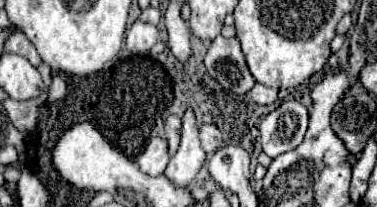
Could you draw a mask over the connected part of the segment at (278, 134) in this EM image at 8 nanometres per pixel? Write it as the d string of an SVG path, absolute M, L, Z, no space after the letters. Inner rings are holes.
M285 101L273 109L259 125L263 151L275 159L281 153L295 149L307 131L309 111L299 101Z

